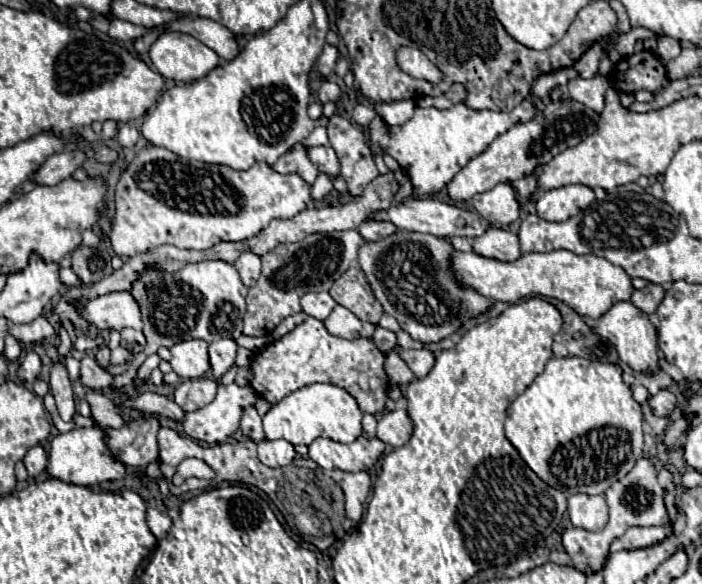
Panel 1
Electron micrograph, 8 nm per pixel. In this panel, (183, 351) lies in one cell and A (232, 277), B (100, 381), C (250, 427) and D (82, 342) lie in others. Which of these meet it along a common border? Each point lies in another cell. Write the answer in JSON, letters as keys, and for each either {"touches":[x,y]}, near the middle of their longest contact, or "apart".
{"A":{"touches":[190,339]},"B":"apart","C":"apart","D":"apart"}

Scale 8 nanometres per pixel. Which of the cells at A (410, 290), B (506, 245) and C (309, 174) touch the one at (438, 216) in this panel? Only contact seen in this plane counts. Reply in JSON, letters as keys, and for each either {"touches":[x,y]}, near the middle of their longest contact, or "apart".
{"A":{"touches":[421,232]},"B":{"touches":[480,233]},"C":"apart"}

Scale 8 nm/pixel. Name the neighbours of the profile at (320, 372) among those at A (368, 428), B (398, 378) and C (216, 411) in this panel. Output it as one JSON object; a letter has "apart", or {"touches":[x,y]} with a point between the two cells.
{"A":{"touches":[370,413]},"B":{"touches":[384,369]},"C":{"touches":[254,390]}}

